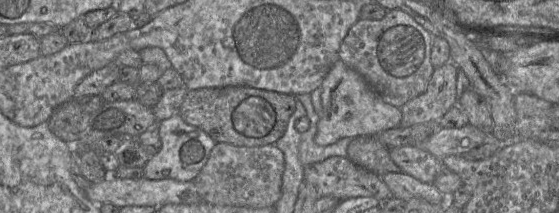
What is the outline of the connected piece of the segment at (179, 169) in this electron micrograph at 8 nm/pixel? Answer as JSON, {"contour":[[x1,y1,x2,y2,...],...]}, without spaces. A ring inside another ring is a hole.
{"contour":[[177,112,170,118,159,121,156,127,161,138,161,148,144,166,147,179,174,179,193,181,209,159,216,142,199,127,187,124]]}

